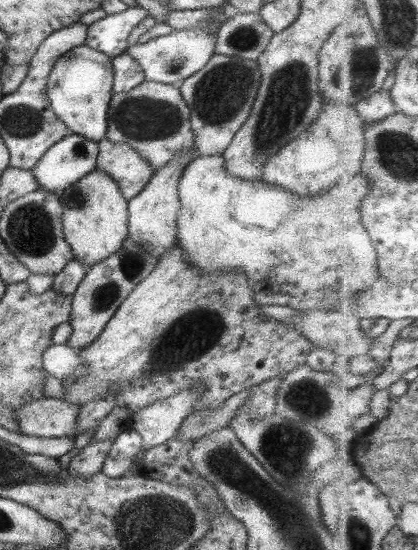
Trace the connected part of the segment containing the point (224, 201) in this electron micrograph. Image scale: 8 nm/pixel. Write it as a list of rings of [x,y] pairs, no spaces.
[[[210,155],[210,156],[196,156],[185,166],[183,173],[178,181],[178,196],[180,201],[180,208],[178,215],[176,216],[176,245],[182,250],[182,256],[184,260],[190,263],[198,272],[198,274],[204,274],[204,276],[218,272],[218,269],[234,269],[234,272],[242,272],[252,288],[253,299],[256,304],[264,306],[264,304],[275,304],[284,306],[286,308],[292,308],[298,311],[302,310],[334,310],[334,311],[351,311],[351,314],[355,317],[357,312],[355,311],[355,298],[358,293],[366,291],[366,289],[372,287],[376,281],[378,281],[378,252],[376,248],[372,246],[372,240],[370,240],[370,234],[368,230],[364,228],[362,224],[362,212],[360,212],[360,206],[362,206],[362,200],[370,194],[370,180],[366,178],[366,174],[358,174],[354,176],[354,180],[350,182],[348,186],[348,180],[344,178],[342,180],[342,186],[330,186],[330,190],[314,196],[314,198],[300,198],[300,196],[294,196],[294,194],[288,194],[286,190],[282,188],[274,188],[272,184],[265,183],[260,179],[241,179],[232,176],[223,167],[222,155]]]

